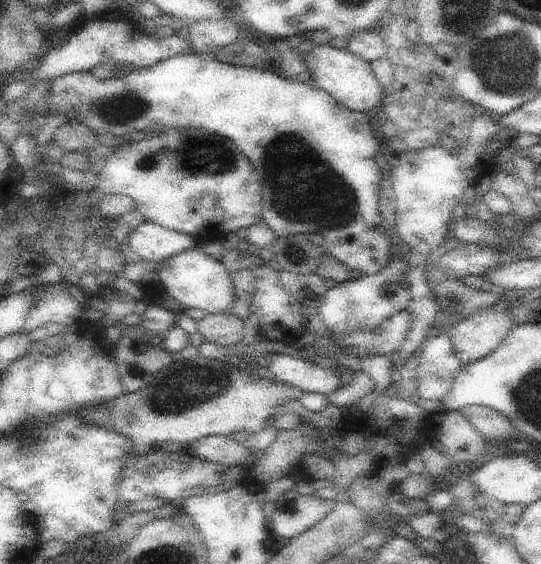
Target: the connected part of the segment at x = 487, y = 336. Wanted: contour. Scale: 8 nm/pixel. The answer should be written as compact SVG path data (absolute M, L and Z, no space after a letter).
M488 308L465 318L460 317L454 323L449 336L452 341L453 353L463 365L486 358L504 342L504 339L514 326L516 326L516 318L511 317L511 312L508 309L504 312L492 312Z

